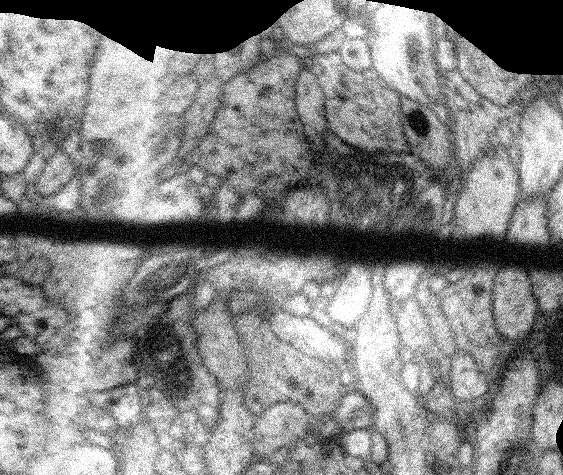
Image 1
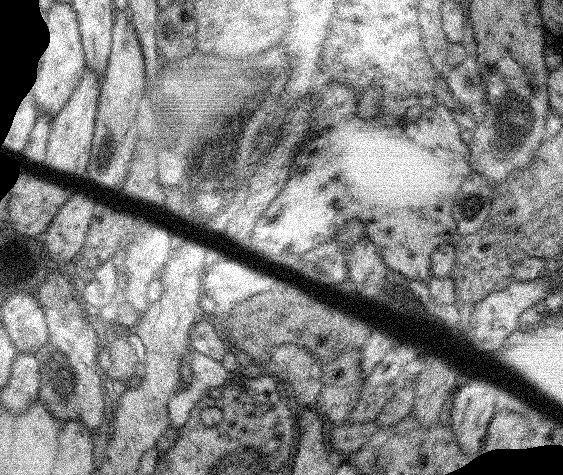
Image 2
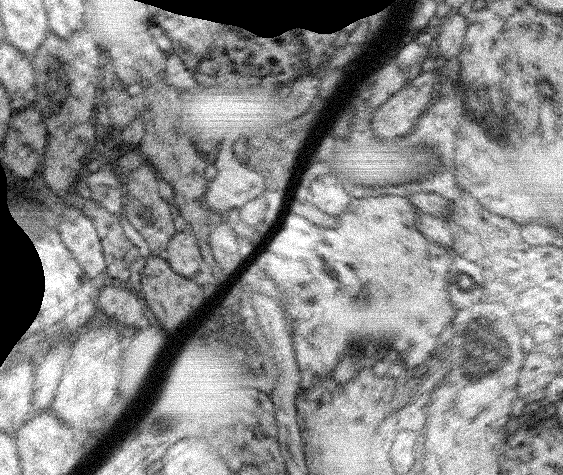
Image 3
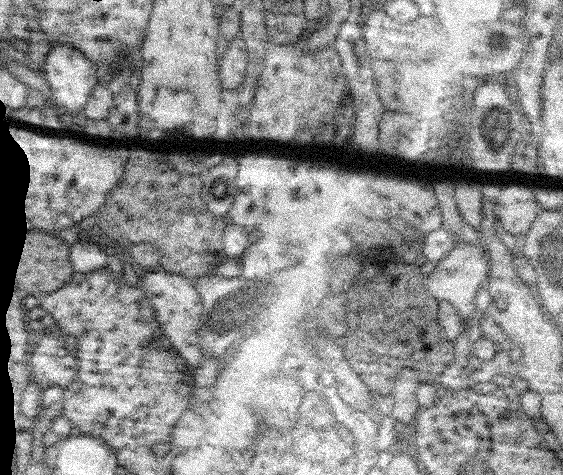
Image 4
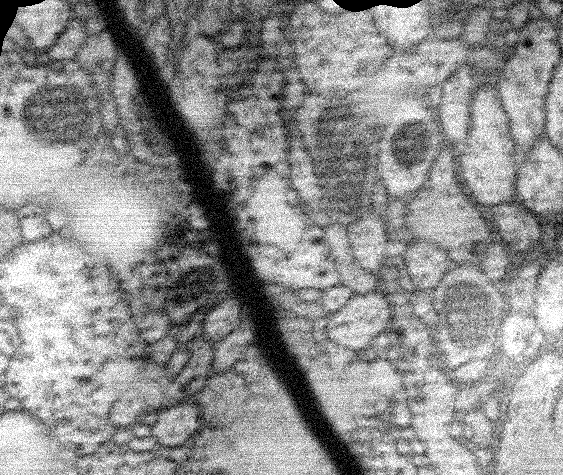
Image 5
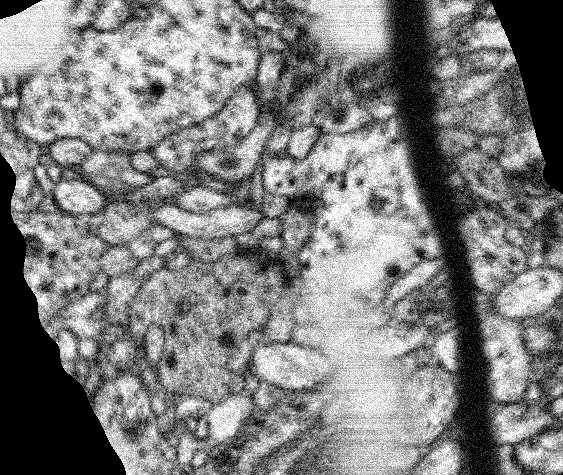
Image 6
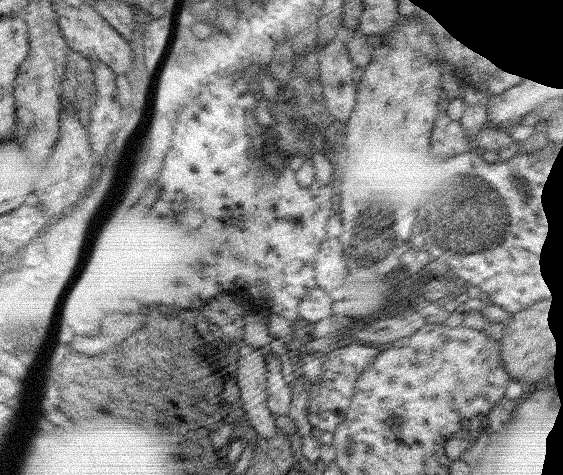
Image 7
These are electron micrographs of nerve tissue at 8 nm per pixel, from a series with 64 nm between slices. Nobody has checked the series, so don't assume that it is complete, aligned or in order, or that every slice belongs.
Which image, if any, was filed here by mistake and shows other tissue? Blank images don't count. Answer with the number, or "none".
none

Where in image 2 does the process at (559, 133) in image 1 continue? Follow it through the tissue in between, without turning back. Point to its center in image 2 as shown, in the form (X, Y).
(92, 1)

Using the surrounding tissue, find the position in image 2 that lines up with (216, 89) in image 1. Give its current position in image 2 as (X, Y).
(422, 8)

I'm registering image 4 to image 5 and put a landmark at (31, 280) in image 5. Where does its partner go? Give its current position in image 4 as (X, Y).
(81, 309)

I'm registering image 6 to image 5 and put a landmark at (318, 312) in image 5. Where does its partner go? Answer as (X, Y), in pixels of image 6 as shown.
(282, 324)

